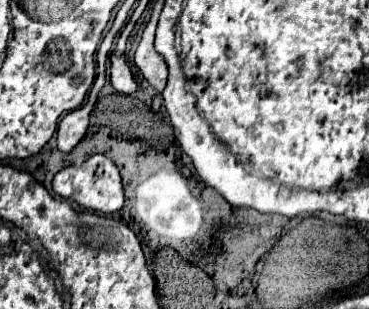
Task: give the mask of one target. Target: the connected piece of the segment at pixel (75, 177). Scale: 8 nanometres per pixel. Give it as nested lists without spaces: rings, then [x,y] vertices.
[[[92,155],[88,161],[84,161],[80,167],[64,167],[56,173],[52,181],[54,193],[58,193],[64,199],[76,201],[80,207],[104,215],[112,215],[122,209],[124,205],[124,193],[122,193],[122,179],[116,169],[116,165],[106,155]]]

